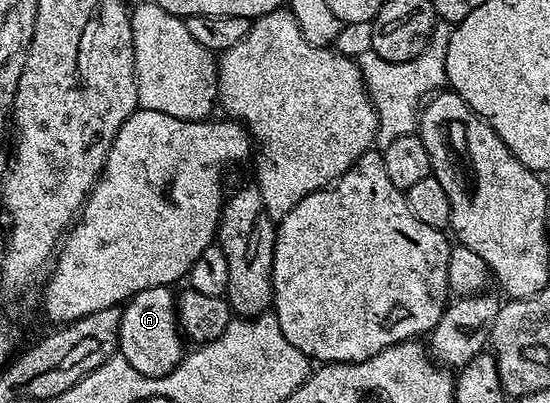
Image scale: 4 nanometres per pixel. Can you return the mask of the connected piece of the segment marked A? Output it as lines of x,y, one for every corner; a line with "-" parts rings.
168,286
147,288
124,303
121,312
119,354
144,376
163,377
182,360
182,331
179,329
175,294

